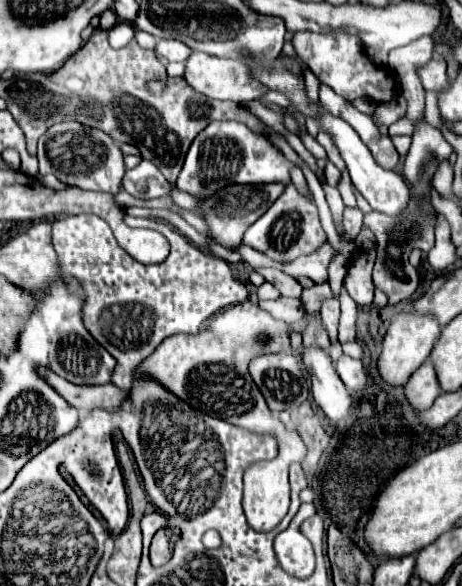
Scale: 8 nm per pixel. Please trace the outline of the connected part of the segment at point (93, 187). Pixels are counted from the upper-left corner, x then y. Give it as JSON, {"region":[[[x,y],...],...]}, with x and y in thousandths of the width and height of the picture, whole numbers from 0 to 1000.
{"region":[[[134,206],[113,213],[82,237],[82,275],[87,299],[113,295],[143,316],[186,326],[225,326],[242,333],[260,326],[260,309],[273,295],[268,265],[251,241],[216,220],[195,220],[169,206]]]}

